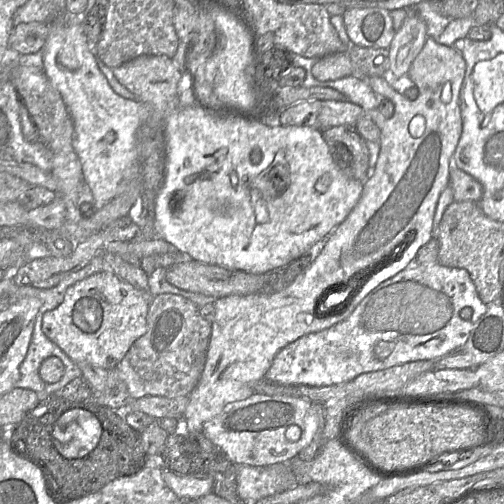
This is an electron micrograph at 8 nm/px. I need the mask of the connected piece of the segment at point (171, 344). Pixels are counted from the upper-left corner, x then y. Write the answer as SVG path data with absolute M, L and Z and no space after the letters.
M170 293L153 296L145 334L131 345L116 366L131 399L189 396L203 372L211 331L212 324L202 318L199 307L190 300Z

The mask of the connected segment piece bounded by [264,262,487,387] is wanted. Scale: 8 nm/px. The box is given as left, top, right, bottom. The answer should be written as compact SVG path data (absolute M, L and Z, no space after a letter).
M438 262L406 268L377 286L345 320L302 336L282 348L275 355L264 379L283 385L325 387L408 362L440 359L467 342L473 325L486 311L487 305L480 299L465 269L443 266Z

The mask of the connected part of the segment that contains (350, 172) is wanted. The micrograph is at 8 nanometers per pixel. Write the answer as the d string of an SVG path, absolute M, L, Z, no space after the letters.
M335 126L322 132L336 166L348 177L364 182L369 177L366 140L354 127Z

